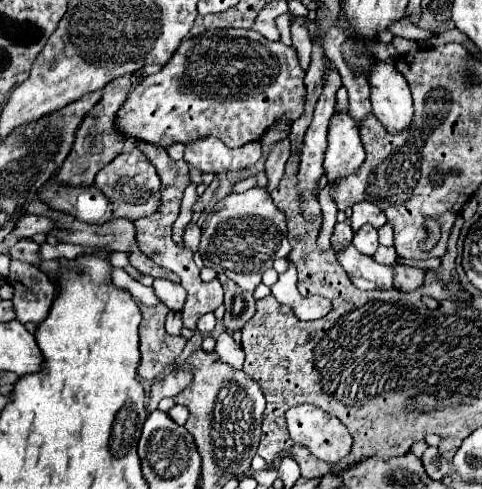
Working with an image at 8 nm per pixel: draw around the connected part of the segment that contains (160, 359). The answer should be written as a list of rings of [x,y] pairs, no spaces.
[[[141,306],[143,322],[139,328],[141,336],[141,364],[137,368],[143,380],[155,380],[167,366],[173,366],[177,356],[185,348],[183,336],[169,336],[165,332],[167,306]]]

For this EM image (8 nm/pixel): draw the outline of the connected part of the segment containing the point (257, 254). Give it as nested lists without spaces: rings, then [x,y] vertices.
[[[251,188],[241,194],[229,194],[223,198],[215,212],[209,214],[207,224],[203,224],[203,236],[199,244],[201,258],[205,266],[213,268],[217,274],[227,274],[231,280],[235,280],[243,290],[253,292],[257,284],[261,284],[261,276],[265,270],[273,268],[273,262],[277,258],[285,258],[289,254],[291,246],[287,242],[287,226],[283,212],[273,204],[271,196],[265,192],[265,188]]]

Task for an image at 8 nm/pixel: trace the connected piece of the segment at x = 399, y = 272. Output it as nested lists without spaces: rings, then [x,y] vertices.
[[[397,266],[394,270],[394,288],[403,292],[412,292],[422,286],[424,282],[425,272],[422,269]]]

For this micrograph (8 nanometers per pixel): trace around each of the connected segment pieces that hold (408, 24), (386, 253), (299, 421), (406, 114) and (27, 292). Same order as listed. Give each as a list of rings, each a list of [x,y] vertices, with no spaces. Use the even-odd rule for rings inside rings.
[[[401,18],[395,26],[389,28],[389,32],[395,34],[395,36],[401,36],[401,38],[407,38],[407,40],[417,40],[417,42],[429,40],[429,38],[435,36],[435,34],[431,34],[431,32],[427,32],[427,30],[417,28],[409,18]]]
[[[380,245],[373,255],[373,258],[375,258],[377,262],[381,262],[381,264],[392,264],[396,261],[397,253],[393,246],[385,247]]]
[[[311,404],[293,406],[287,412],[287,426],[289,426],[289,436],[293,442],[297,440],[299,444],[305,444],[315,458],[327,460],[329,464],[337,464],[349,452],[349,448],[353,444],[351,434],[347,432],[347,428],[343,426],[343,422],[339,418],[335,418],[335,416],[323,412],[317,406],[311,406]]]
[[[377,62],[375,68],[371,68],[369,84],[373,114],[377,120],[387,132],[403,132],[413,116],[413,98],[407,80],[393,64]]]
[[[11,260],[7,282],[13,288],[11,302],[15,306],[17,320],[23,324],[39,324],[47,316],[55,296],[55,286],[47,274],[41,274],[41,270],[29,262]]]

